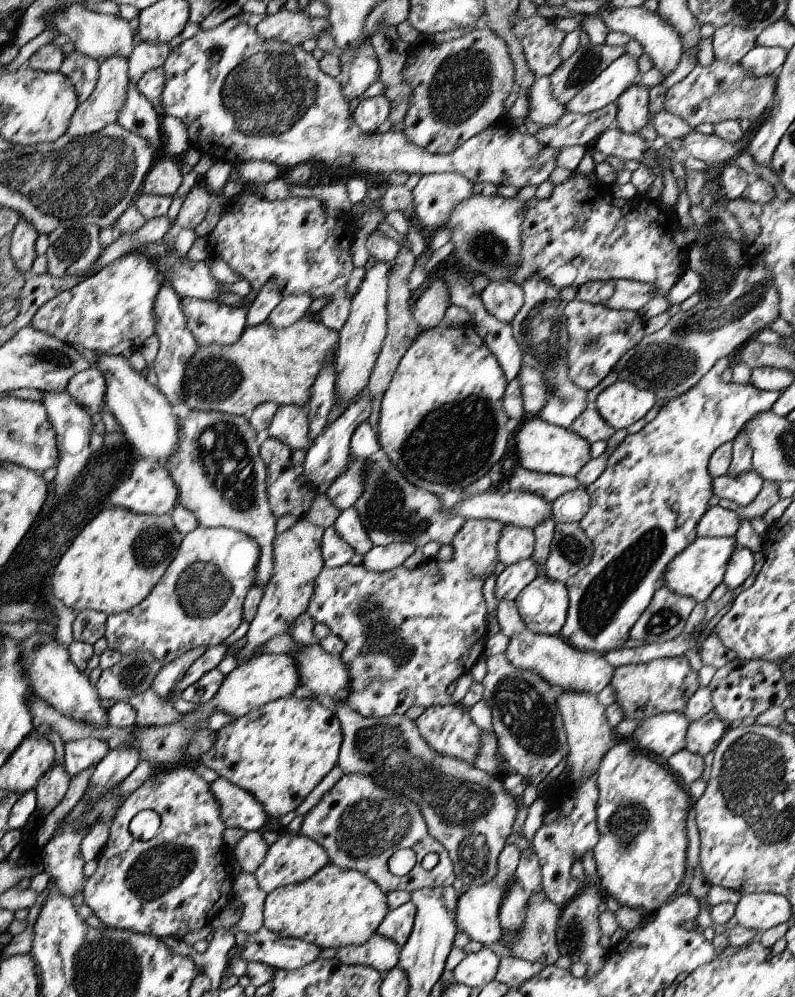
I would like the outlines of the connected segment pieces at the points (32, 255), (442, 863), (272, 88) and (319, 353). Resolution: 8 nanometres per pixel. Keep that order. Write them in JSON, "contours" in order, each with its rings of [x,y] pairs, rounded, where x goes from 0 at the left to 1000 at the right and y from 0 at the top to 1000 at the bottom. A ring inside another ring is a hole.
{"contours":[[[[25,219],[25,223],[19,227],[18,241],[14,244],[14,258],[30,277],[35,277],[43,261],[48,257],[45,253],[47,239],[49,233],[40,224]]],[[[431,775],[400,806],[381,818],[377,836],[403,846],[416,858],[418,867],[433,873],[448,872],[465,879],[483,897],[569,890],[575,882],[565,855],[538,835],[530,810],[519,802],[474,787],[472,780],[460,775]],[[501,852],[518,852],[525,859],[521,871],[504,880],[496,879],[488,869],[493,856]],[[540,855],[551,857],[552,864],[542,873],[535,873],[530,865]]],[[[292,17],[289,19],[286,19],[277,25],[272,26],[268,29],[262,29],[262,30],[252,30],[249,33],[243,36],[242,38],[230,41],[226,46],[221,46],[219,50],[215,50],[214,56],[210,58],[210,61],[205,64],[205,69],[208,72],[208,85],[206,85],[206,92],[205,92],[205,105],[208,108],[208,114],[204,115],[204,117],[209,115],[214,116],[220,116],[224,118],[224,120],[228,120],[234,126],[235,126],[235,133],[238,134],[238,144],[239,148],[247,149],[249,152],[253,152],[254,155],[263,154],[269,160],[277,160],[282,162],[288,162],[293,166],[299,166],[303,165],[306,162],[312,162],[312,161],[335,161],[342,164],[346,164],[348,168],[353,169],[355,171],[358,171],[361,169],[366,168],[372,168],[374,165],[379,164],[391,164],[395,162],[405,162],[405,164],[409,164],[410,166],[415,168],[416,170],[419,168],[424,168],[425,170],[444,170],[444,173],[448,175],[455,175],[463,174],[467,176],[475,176],[477,178],[486,178],[488,177],[492,173],[511,173],[511,175],[531,175],[531,176],[537,176],[541,174],[579,174],[584,179],[587,179],[592,184],[619,184],[623,185],[625,188],[628,187],[647,187],[647,189],[653,189],[655,190],[659,187],[677,187],[678,185],[682,185],[684,181],[688,181],[691,177],[693,176],[693,173],[701,168],[701,156],[703,153],[703,149],[701,148],[694,148],[694,146],[687,146],[686,144],[682,144],[679,141],[675,140],[675,138],[667,134],[667,133],[660,133],[655,134],[654,132],[650,131],[652,128],[652,122],[648,121],[647,119],[642,118],[639,114],[631,114],[629,115],[629,118],[619,124],[619,126],[614,126],[611,130],[606,130],[606,132],[603,132],[599,136],[595,136],[594,138],[590,138],[584,144],[580,144],[576,148],[572,148],[569,152],[561,153],[561,154],[553,154],[553,153],[542,153],[540,150],[528,148],[525,144],[517,143],[513,140],[513,137],[509,135],[508,132],[498,132],[493,131],[489,129],[478,129],[475,131],[470,131],[469,133],[459,133],[457,130],[453,130],[453,127],[447,123],[445,119],[445,114],[440,113],[440,102],[438,102],[435,95],[431,93],[431,87],[430,84],[425,81],[424,78],[419,78],[418,75],[410,74],[403,67],[401,67],[401,61],[399,61],[392,53],[385,52],[380,48],[380,45],[372,45],[370,46],[369,44],[365,44],[364,42],[355,42],[350,40],[332,40],[331,38],[327,38],[327,35],[325,34],[323,30],[321,27],[314,27],[309,24],[306,24],[302,22],[297,17]]],[[[382,316],[360,329],[347,329],[337,322],[325,327],[308,328],[304,337],[293,346],[267,344],[252,346],[236,362],[231,374],[233,403],[238,410],[277,412],[311,417],[325,407],[343,403],[350,407],[375,406],[385,410],[391,401],[391,391],[408,365],[420,359],[426,347],[426,332],[418,331],[396,317]]]]}

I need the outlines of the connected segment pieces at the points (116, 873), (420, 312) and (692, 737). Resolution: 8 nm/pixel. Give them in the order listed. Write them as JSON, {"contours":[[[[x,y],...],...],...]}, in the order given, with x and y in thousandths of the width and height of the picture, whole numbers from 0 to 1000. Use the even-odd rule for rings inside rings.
{"contours":[[[[231,769],[214,774],[206,774],[205,771],[201,770],[189,781],[180,784],[176,790],[172,790],[166,796],[162,796],[161,800],[157,800],[155,805],[148,809],[146,816],[142,818],[133,850],[122,861],[123,869],[119,875],[117,875],[112,881],[107,882],[104,905],[113,909],[117,917],[121,918],[133,930],[161,932],[171,934],[172,936],[195,938],[199,941],[211,941],[211,939],[216,939],[216,941],[224,943],[228,943],[236,935],[249,935],[254,933],[264,923],[269,923],[269,921],[282,913],[282,910],[287,907],[287,903],[289,903],[289,897],[292,897],[292,892],[296,888],[296,880],[291,876],[289,866],[287,865],[287,861],[284,861],[284,851],[282,851],[282,845],[279,845],[279,837],[282,837],[282,832],[284,832],[282,825],[278,820],[275,804],[265,795],[265,787],[247,775],[244,769]],[[184,811],[192,812],[201,818],[201,830],[194,841],[185,844],[171,843],[166,837],[164,837],[162,824],[174,814]]],[[[550,279],[543,287],[523,301],[517,316],[528,331],[542,330],[556,324],[561,310],[567,306],[566,294],[558,281]]],[[[896,711],[882,721],[870,723],[863,731],[862,749],[873,756],[886,759],[896,754],[908,742],[916,727]]]]}

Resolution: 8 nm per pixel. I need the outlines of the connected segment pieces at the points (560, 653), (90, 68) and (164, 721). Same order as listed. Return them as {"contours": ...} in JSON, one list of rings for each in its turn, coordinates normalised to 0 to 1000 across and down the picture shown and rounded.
{"contours":[[[[663,630],[644,638],[638,649],[636,660],[653,671],[679,677],[704,694],[726,693],[751,697],[767,687],[774,670],[765,666],[761,657],[747,653],[731,653],[716,647],[703,636],[683,637]]],[[[93,50],[89,55],[83,55],[75,67],[74,71],[93,83],[101,103],[119,92],[119,86],[125,82],[125,63],[121,59]]],[[[184,691],[160,703],[172,714],[174,729],[205,729],[226,724],[233,719],[233,716],[221,713],[216,704],[201,700],[191,691]]]]}

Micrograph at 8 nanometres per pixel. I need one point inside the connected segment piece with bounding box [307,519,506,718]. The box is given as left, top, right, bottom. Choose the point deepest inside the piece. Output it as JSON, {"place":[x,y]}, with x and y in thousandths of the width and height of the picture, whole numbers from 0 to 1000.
{"place":[513,636]}

